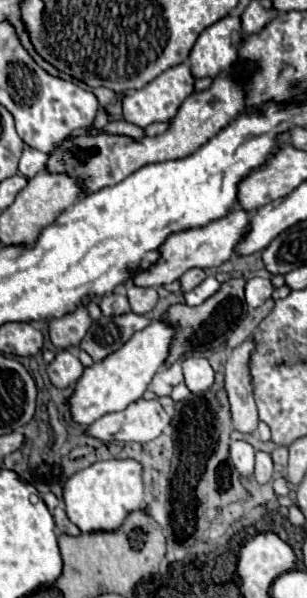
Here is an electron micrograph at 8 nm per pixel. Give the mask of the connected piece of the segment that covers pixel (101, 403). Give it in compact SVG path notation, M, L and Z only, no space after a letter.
M157 319L143 331L135 333L121 349L111 353L111 357L105 357L103 361L93 363L91 367L85 367L83 375L75 383L73 395L67 399L71 419L81 425L91 425L99 417L113 411L121 411L129 403L143 397L153 375L157 373L157 369L163 365L163 361L169 355L169 345L173 335L175 335L175 327Z

